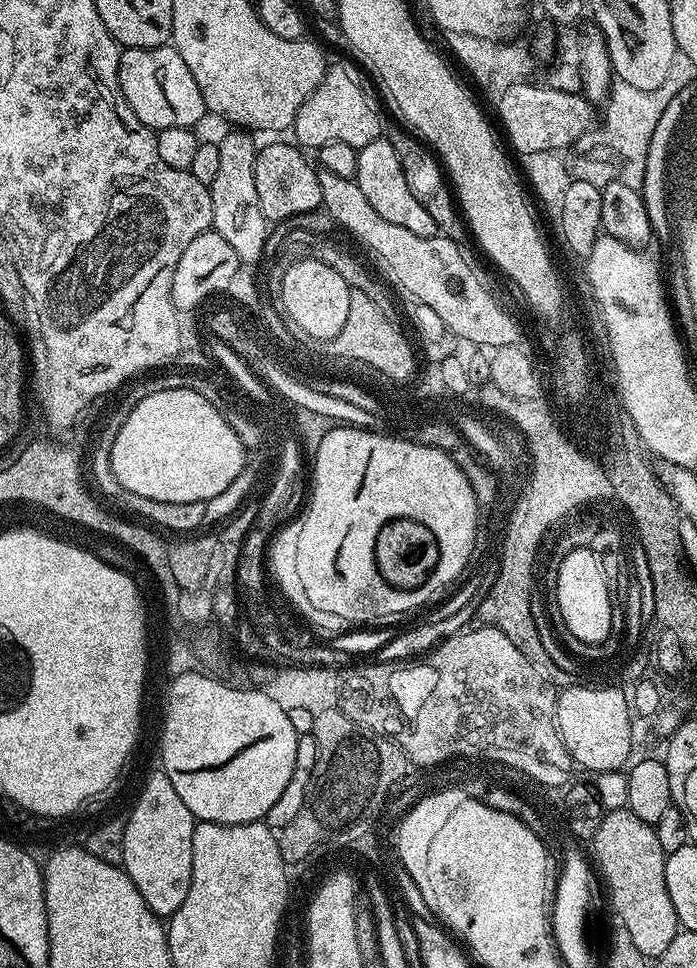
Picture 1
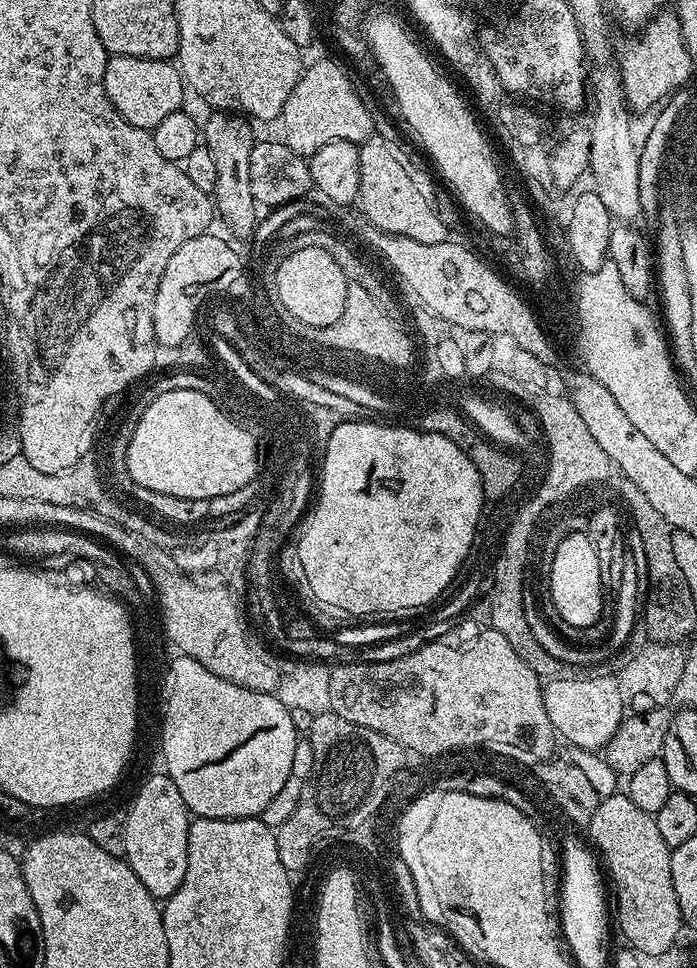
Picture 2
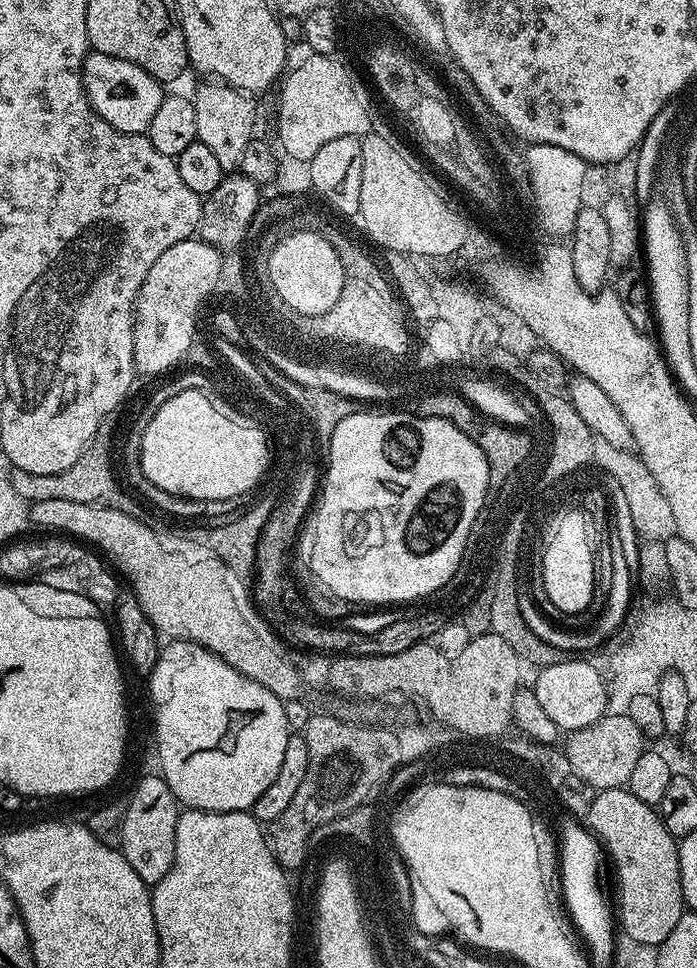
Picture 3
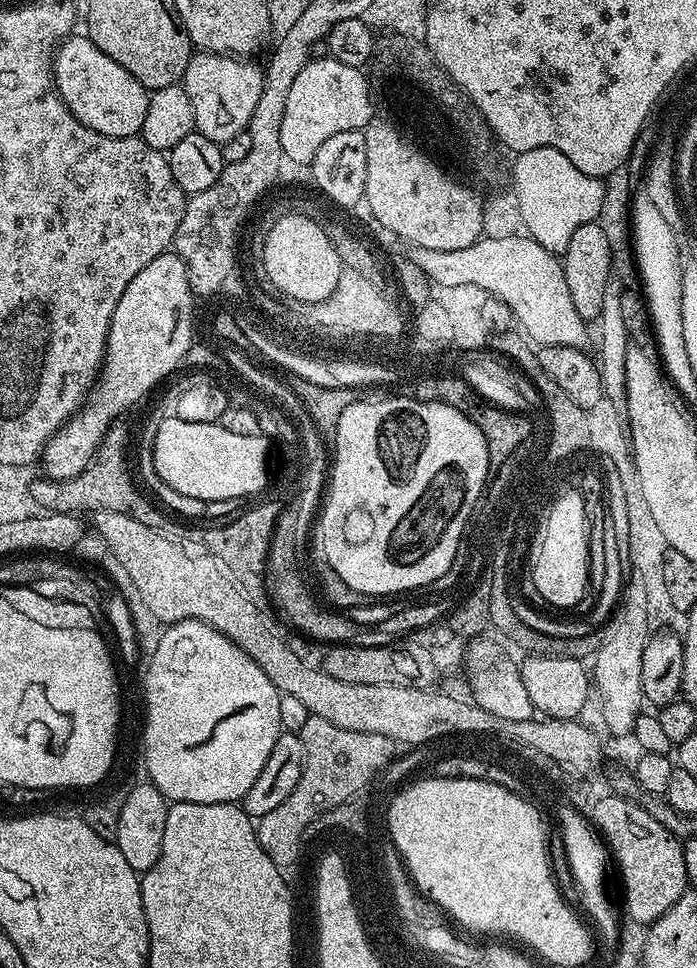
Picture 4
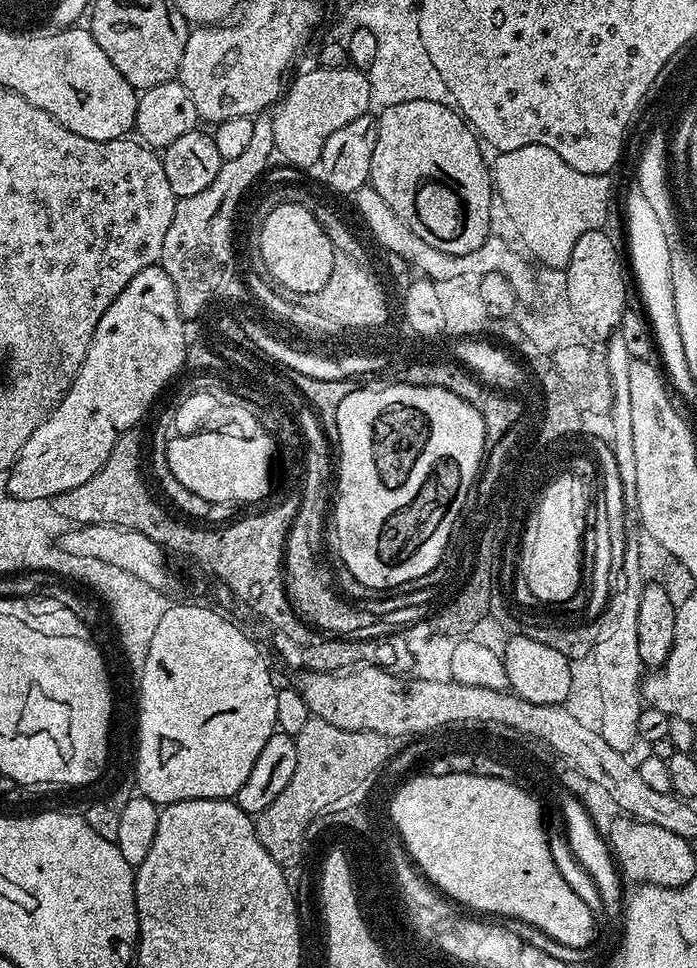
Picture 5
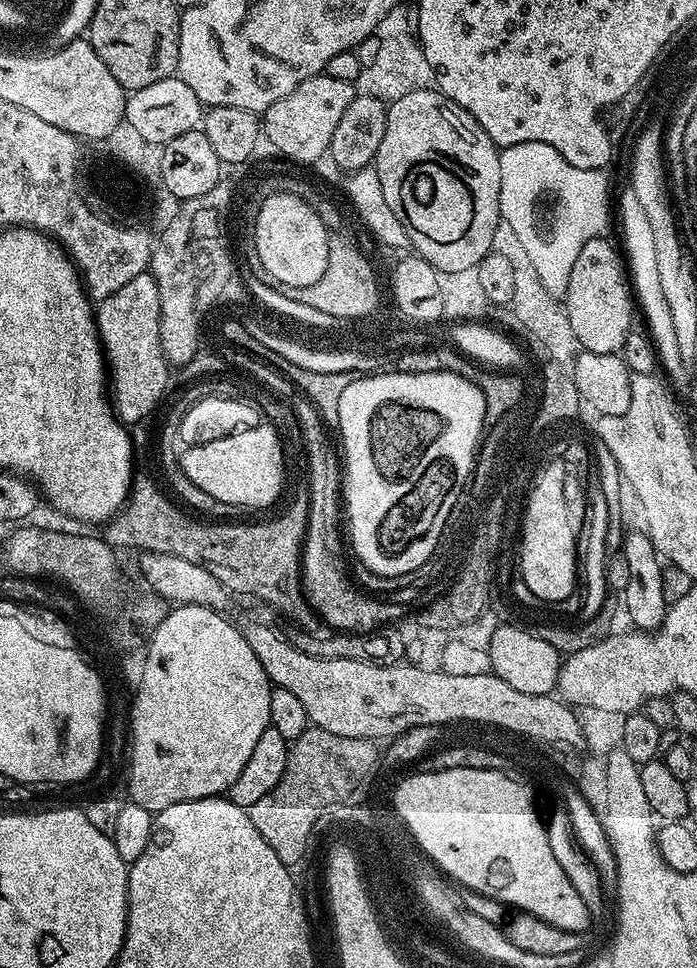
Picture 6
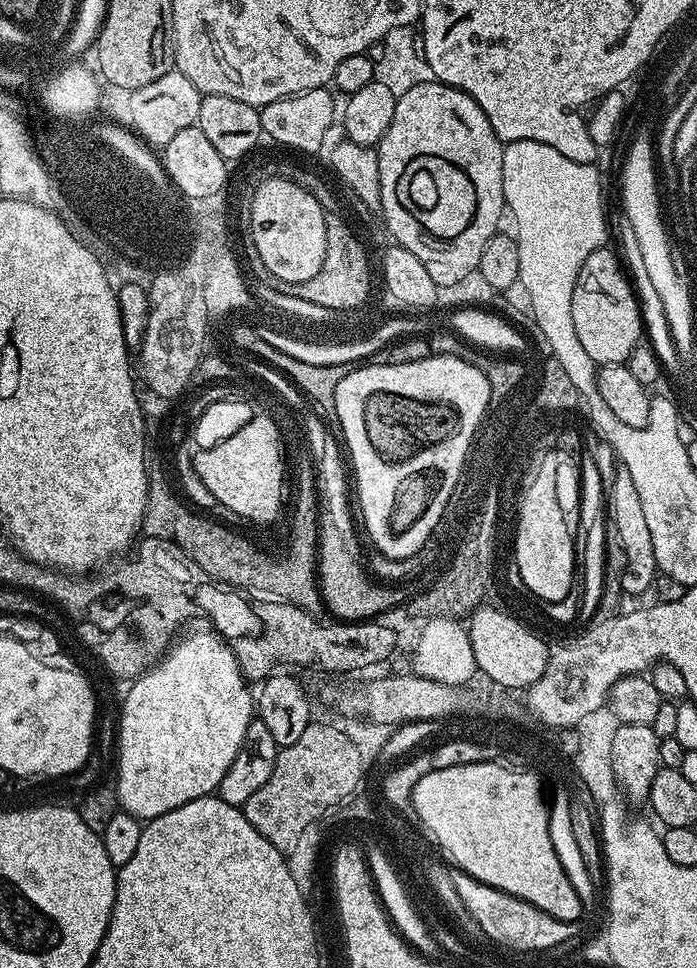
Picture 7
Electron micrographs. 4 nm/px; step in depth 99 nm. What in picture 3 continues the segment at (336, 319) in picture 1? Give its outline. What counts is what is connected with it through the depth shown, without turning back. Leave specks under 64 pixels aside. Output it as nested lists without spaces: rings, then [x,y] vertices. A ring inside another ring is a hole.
[[[289,232],[280,238],[272,253],[268,252],[266,256],[267,278],[275,299],[300,315],[326,314],[326,310],[338,302],[338,294],[342,294],[346,279],[334,246],[330,246],[330,242],[318,232]]]

